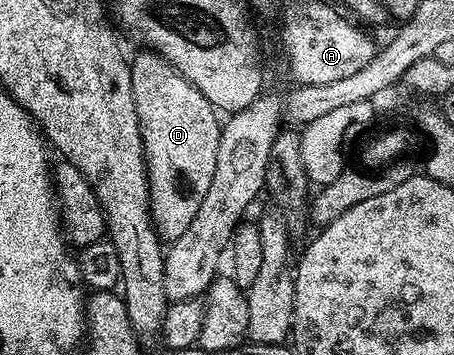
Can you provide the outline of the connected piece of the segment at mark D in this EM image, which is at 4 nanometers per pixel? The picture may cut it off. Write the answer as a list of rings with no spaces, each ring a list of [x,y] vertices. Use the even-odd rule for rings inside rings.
[[[153,51],[141,52],[129,62],[132,99],[136,103],[142,151],[146,155],[146,177],[150,180],[150,219],[159,238],[169,243],[188,231],[192,219],[196,219],[196,211],[200,211],[200,203],[204,203],[204,195],[208,195],[208,187],[212,187],[222,125],[214,104],[191,81],[184,79],[184,75],[177,73],[169,61]]]

